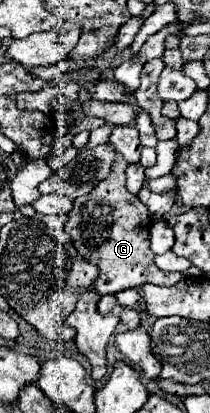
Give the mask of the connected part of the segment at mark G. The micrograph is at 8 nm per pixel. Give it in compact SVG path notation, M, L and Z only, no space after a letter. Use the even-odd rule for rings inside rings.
M117 152L111 174L101 180L89 194L73 200L73 210L65 222L65 230L71 236L77 252L99 268L95 290L101 296L127 288L139 288L147 282L173 286L183 278L181 272L161 272L155 266L155 254L149 248L149 226L151 216L147 208L135 194L125 188L125 158Z

